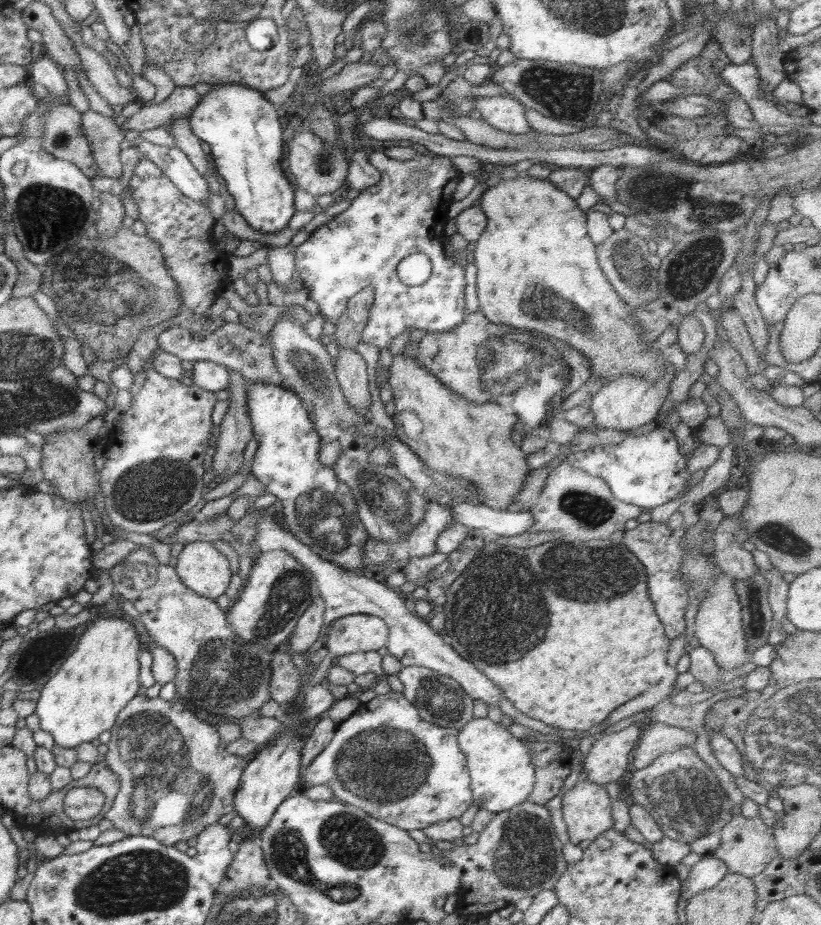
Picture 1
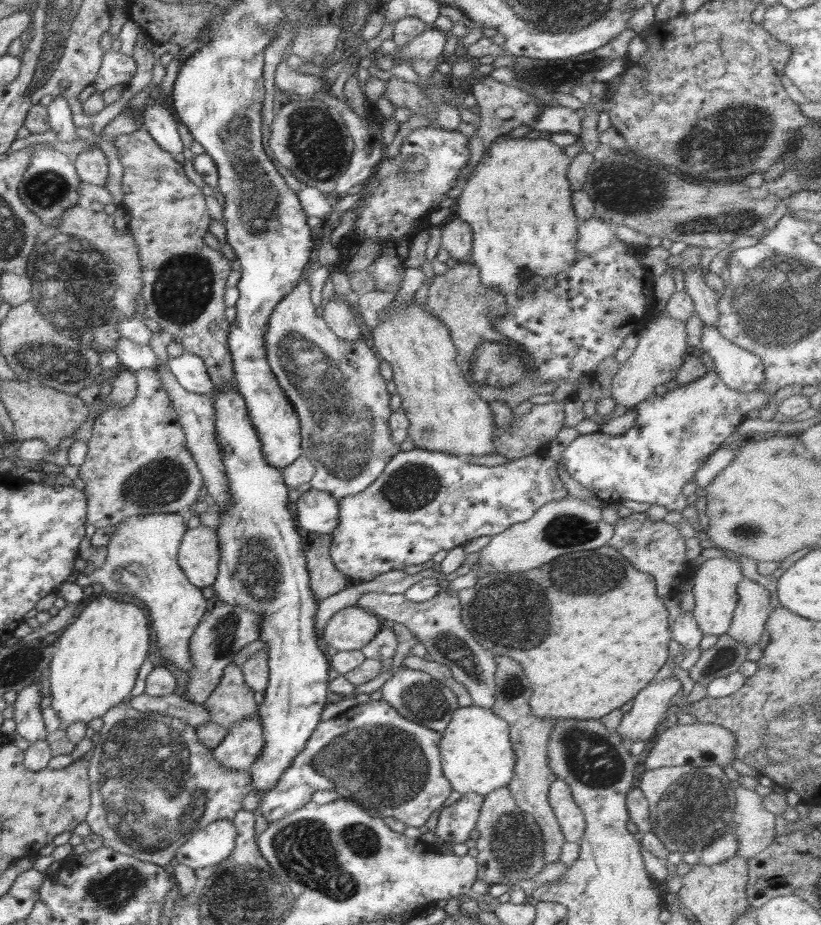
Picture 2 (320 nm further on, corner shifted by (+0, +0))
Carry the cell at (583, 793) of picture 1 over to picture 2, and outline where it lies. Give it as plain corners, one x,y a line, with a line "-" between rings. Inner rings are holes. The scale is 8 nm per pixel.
561,779
550,784
548,794
550,807
554,811
557,822
562,830
566,843
579,842
586,830
586,819
578,805
574,803
574,797
570,793
570,787

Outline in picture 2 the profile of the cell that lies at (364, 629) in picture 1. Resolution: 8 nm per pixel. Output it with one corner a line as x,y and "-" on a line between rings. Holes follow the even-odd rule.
355,604
335,612
321,634
324,642
338,651
360,650
382,628
381,619

